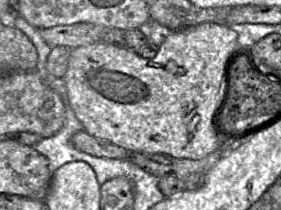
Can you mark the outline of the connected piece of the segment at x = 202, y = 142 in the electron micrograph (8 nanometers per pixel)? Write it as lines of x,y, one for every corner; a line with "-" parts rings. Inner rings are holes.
204,22
172,31
152,59
143,58
128,47
117,47
103,41
71,49
68,68
62,77
70,106
88,134
131,153
202,159
219,148
212,116
223,93
226,65
244,48
238,46
237,38
237,32
225,22

